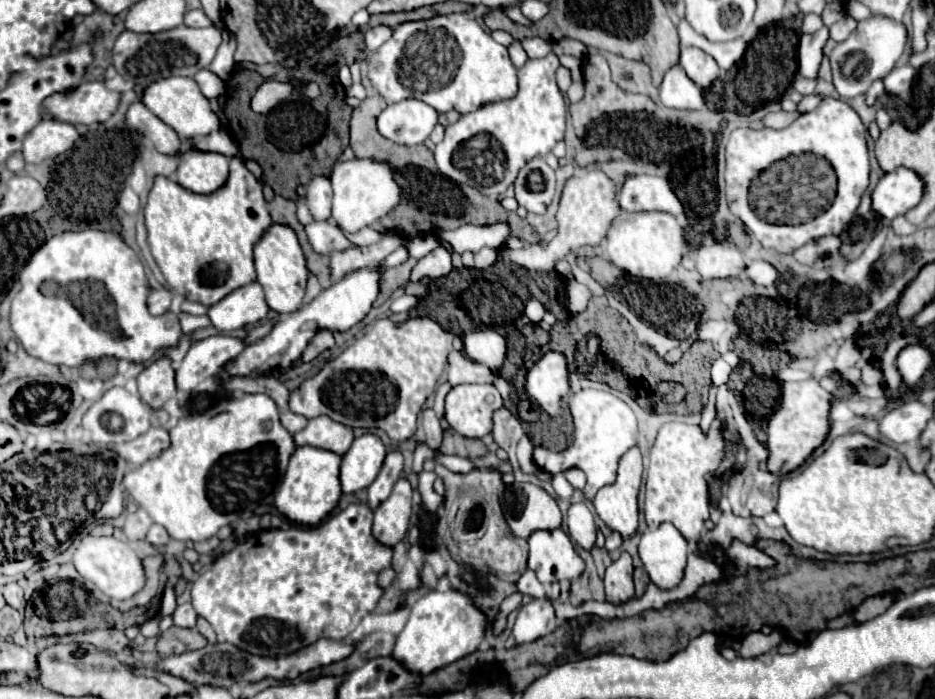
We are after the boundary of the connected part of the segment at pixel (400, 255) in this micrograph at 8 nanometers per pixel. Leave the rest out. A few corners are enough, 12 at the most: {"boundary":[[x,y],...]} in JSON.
{"boundary":[[399,247],[385,261],[383,267],[395,267],[407,261],[407,249]]}

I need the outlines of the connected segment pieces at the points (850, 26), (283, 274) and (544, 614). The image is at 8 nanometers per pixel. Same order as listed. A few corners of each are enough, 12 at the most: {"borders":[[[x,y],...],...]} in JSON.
{"borders":[[[845,17],[829,27],[837,43],[847,39],[857,27],[853,17]],[[271,225],[255,245],[269,309],[303,305],[309,271],[291,227]],[[531,599],[509,643],[531,643],[555,631],[549,599]]]}

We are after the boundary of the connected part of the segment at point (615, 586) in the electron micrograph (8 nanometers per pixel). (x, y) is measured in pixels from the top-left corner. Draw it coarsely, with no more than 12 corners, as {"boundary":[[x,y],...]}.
{"boundary":[[621,553],[605,571],[609,603],[635,595],[633,561]]}

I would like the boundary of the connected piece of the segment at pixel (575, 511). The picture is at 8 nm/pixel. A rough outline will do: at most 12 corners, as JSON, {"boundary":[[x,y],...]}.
{"boundary":[[585,503],[569,507],[571,539],[585,551],[595,545],[597,527]]}

